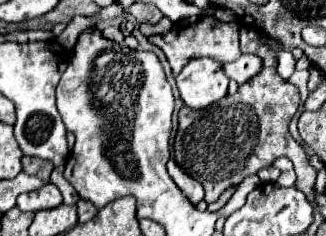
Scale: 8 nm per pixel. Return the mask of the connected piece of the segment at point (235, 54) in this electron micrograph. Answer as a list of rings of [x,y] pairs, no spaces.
[[[191,16],[191,18],[183,18],[179,22],[173,24],[173,30],[163,34],[163,36],[149,36],[149,42],[159,46],[169,64],[171,64],[171,70],[173,70],[173,76],[177,76],[181,72],[181,68],[193,60],[193,58],[201,58],[201,56],[207,56],[207,58],[213,58],[221,64],[227,64],[227,62],[233,62],[241,56],[241,50],[239,50],[239,26],[237,22],[229,22],[229,24],[223,24],[219,20],[215,20],[213,16]]]

